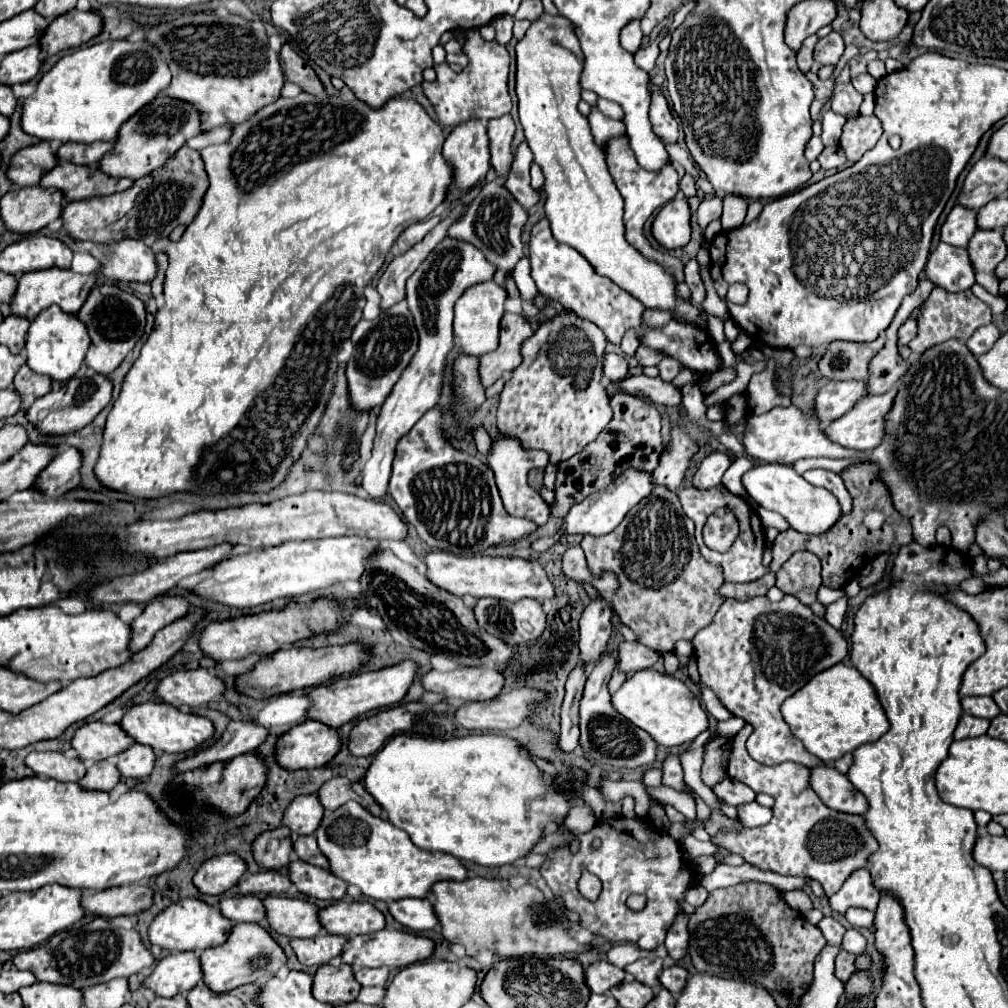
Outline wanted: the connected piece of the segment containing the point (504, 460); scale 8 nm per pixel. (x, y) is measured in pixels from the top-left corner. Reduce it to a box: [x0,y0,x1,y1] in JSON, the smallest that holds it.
[487,432,549,526]

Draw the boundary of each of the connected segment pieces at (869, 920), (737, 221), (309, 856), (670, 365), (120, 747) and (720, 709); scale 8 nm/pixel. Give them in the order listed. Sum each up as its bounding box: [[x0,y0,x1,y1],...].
[[845,908,873,928],[721,194,747,230],[293,836,327,868],[657,358,681,380],[71,722,133,762],[699,684,731,721]]

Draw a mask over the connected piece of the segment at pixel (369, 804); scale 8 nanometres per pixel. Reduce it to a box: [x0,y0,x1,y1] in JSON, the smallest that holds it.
[317,776,377,810]

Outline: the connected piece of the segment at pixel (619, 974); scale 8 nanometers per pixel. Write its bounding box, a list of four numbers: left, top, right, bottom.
[585,960,625,994]

